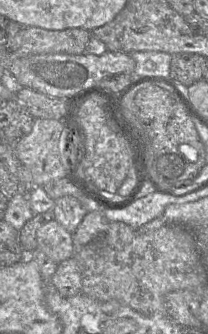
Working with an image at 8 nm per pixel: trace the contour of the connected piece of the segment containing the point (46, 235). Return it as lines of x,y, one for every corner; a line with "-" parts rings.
55,219
48,221
37,229
36,239
37,249
58,264
73,257
76,252
72,233

